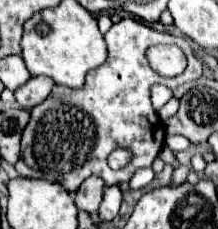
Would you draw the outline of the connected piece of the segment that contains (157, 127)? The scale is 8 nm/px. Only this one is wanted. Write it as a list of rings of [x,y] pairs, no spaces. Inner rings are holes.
[[[122,18],[106,32],[108,60],[86,74],[86,84],[78,90],[54,86],[50,96],[32,108],[32,118],[22,132],[20,160],[16,172],[24,178],[44,178],[62,184],[74,194],[88,176],[100,176],[108,186],[128,182],[138,168],[150,168],[164,146],[164,124],[152,108],[150,90],[154,84],[180,86],[202,76],[202,64],[194,56],[184,36],[158,32],[136,18]],[[154,44],[176,44],[188,58],[188,66],[180,76],[164,78],[152,72],[146,60],[146,50]],[[114,148],[126,148],[132,158],[122,170],[112,170],[106,164]]]

